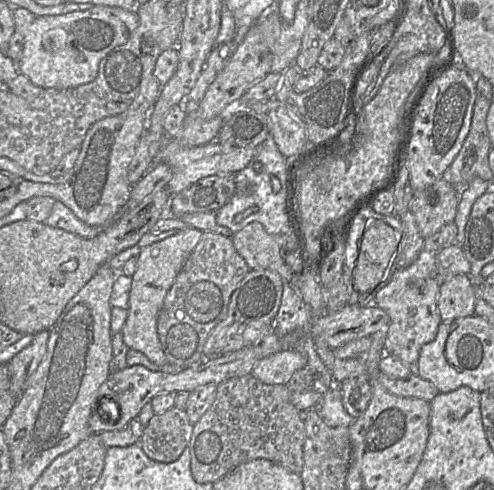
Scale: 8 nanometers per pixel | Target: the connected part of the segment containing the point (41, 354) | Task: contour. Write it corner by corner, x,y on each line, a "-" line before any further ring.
49,330
33,336
32,342
21,350
8,363
10,389
17,401
26,389
26,383
46,355

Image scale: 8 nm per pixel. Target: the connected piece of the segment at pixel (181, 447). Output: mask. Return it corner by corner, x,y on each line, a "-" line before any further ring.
172,407
162,414
155,414
143,426
139,444
150,459
171,463
189,446
192,430
185,410

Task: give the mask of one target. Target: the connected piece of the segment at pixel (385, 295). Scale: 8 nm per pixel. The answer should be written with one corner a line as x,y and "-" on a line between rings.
422,250
418,259
409,267
397,270
390,282
375,296
374,304
390,317
386,333
384,354
397,356
418,374
417,363
423,345
434,341
442,320
437,306
439,276
437,273
438,252

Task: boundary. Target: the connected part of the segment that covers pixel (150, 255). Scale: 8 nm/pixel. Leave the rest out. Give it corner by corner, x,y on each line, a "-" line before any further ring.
188,228
178,232
176,235
149,245
137,257
136,271
132,276
129,294
127,318
121,331
123,341
129,349
141,352
159,367
168,363
168,360
158,338
158,315
167,292
181,271
186,259
198,244
201,236
202,232
200,230

